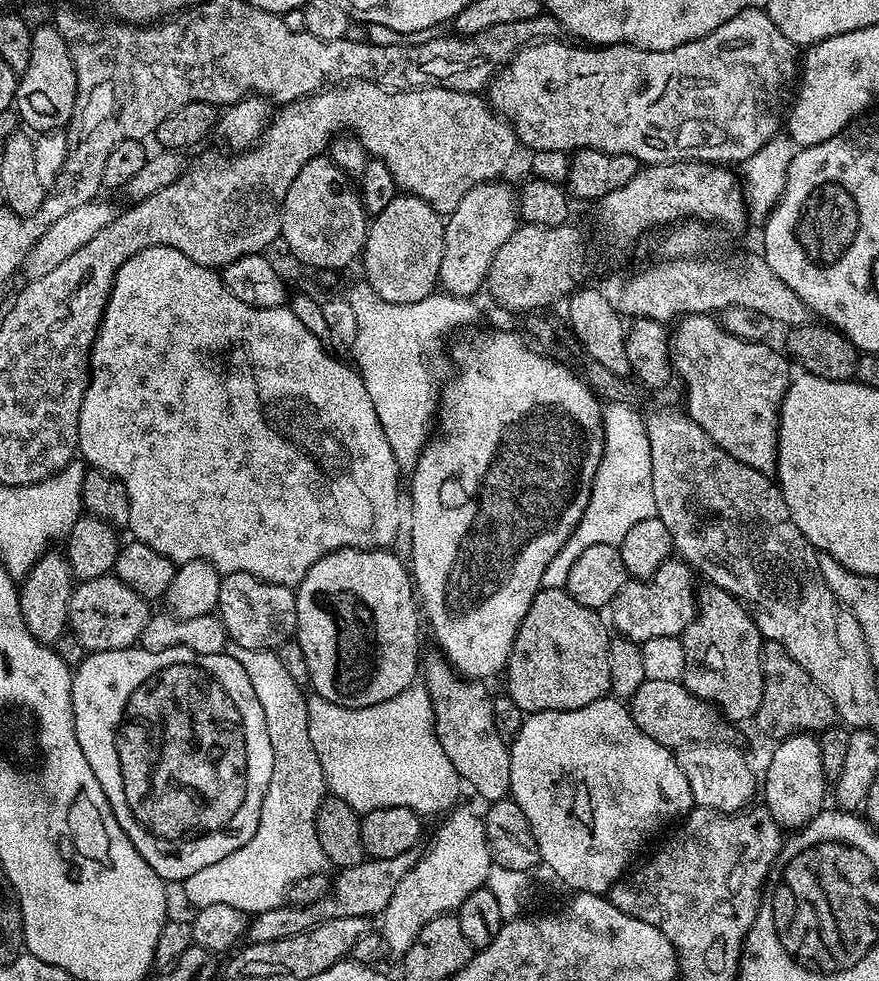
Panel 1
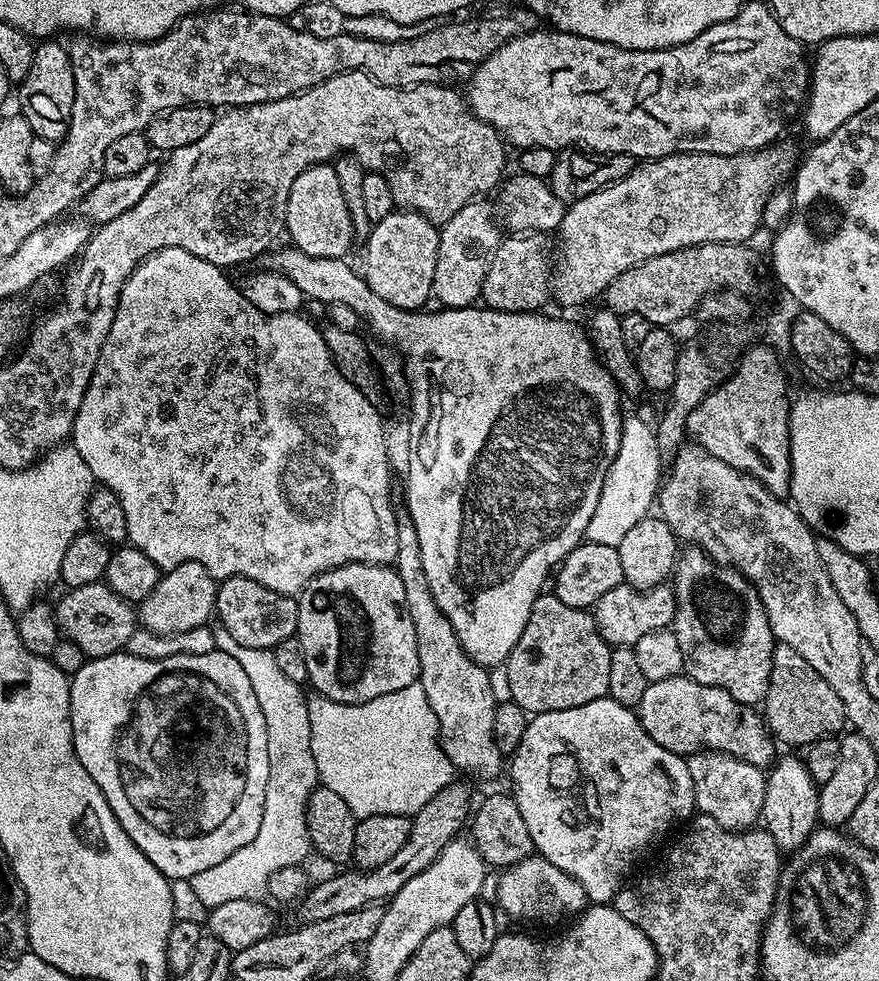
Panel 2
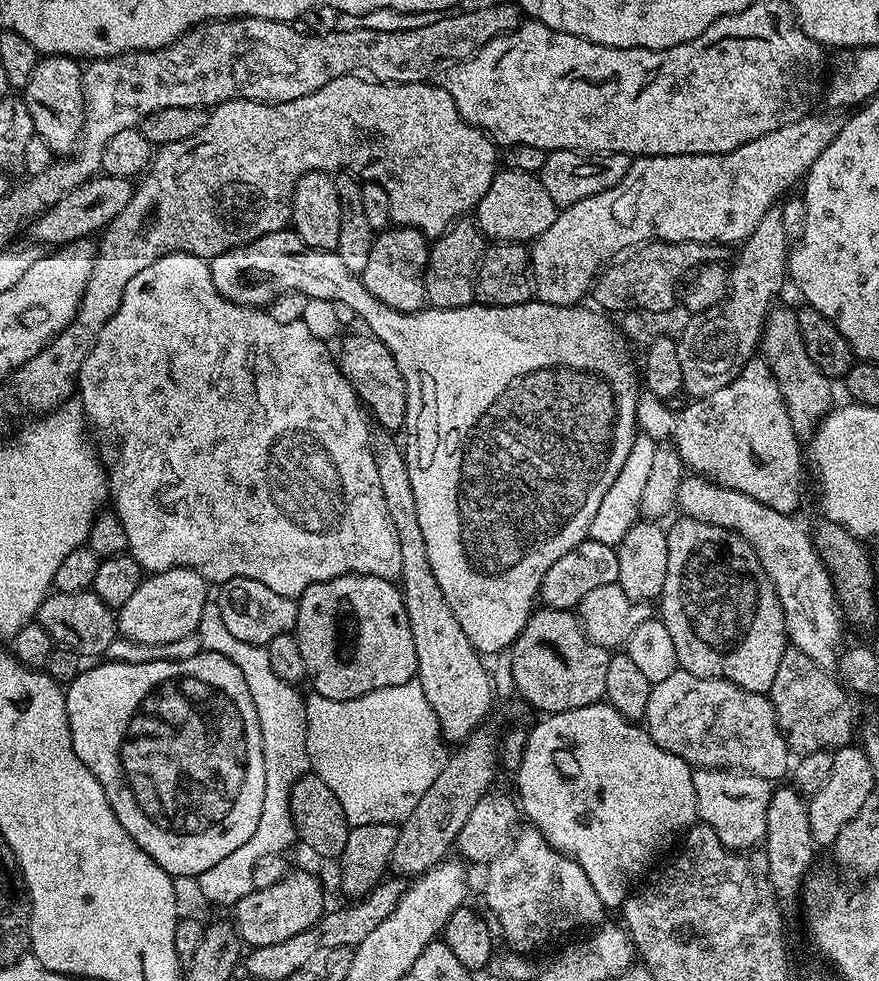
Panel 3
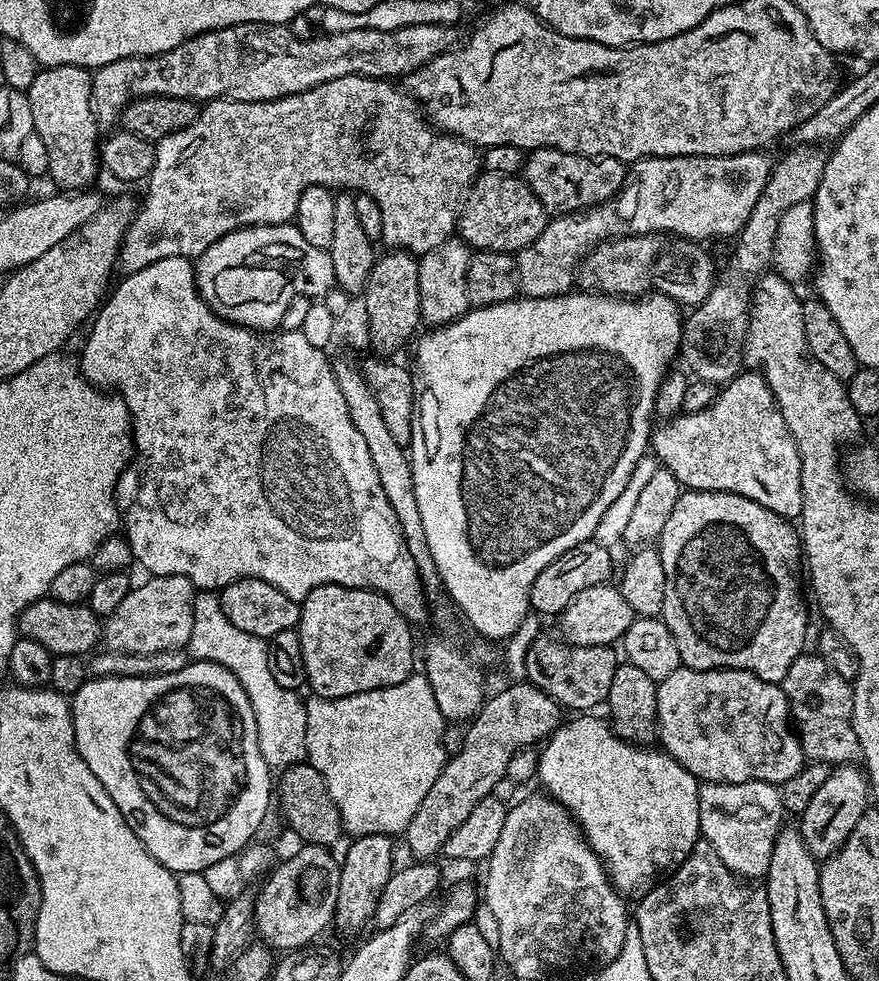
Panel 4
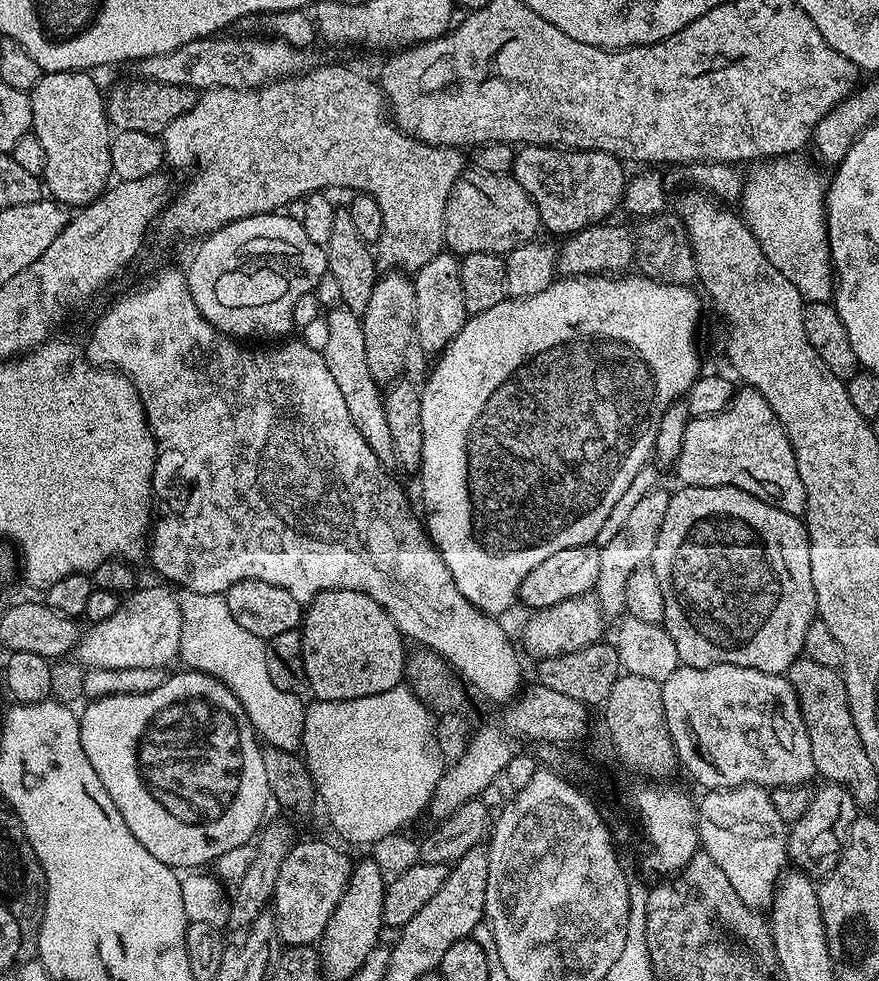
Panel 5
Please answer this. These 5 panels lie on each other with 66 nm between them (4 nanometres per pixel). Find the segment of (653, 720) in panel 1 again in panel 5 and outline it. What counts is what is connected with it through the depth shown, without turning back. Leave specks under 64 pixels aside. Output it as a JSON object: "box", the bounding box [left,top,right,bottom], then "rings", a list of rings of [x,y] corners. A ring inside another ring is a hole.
{"box":[660,664,817,790],"rings":[[[719,664],[709,668],[685,668],[681,666],[674,670],[674,674],[670,674],[670,678],[663,680],[660,689],[662,690],[664,717],[670,730],[670,738],[676,747],[679,763],[701,784],[701,789],[740,788],[743,784],[757,784],[760,788],[771,790],[783,784],[807,785],[808,779],[817,775],[814,766],[814,754],[810,750],[810,734],[806,730],[806,722],[800,713],[798,698],[794,694],[794,686],[788,681],[787,675],[766,674],[762,670],[754,670],[746,666],[730,666],[729,664]]]}

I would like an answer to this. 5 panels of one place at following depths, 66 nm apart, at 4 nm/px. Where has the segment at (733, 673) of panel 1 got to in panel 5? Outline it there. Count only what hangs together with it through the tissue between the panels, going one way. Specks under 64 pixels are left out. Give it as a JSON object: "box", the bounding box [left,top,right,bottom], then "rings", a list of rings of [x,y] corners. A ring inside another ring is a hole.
{"box":[650,486,817,674],"rings":[[[687,486],[677,487],[677,492],[673,491],[669,498],[669,506],[666,507],[665,521],[662,522],[661,532],[658,534],[657,545],[654,546],[654,552],[650,561],[650,566],[654,570],[654,574],[658,578],[658,586],[662,586],[662,599],[666,602],[666,614],[664,615],[664,628],[670,634],[670,638],[674,638],[674,646],[678,650],[678,658],[681,665],[685,668],[709,668],[710,666],[718,666],[719,664],[729,664],[730,666],[746,666],[754,670],[762,670],[766,674],[784,674],[787,673],[788,667],[795,660],[801,659],[804,643],[806,642],[806,630],[810,630],[813,620],[817,619],[816,615],[816,595],[814,594],[814,582],[810,578],[810,542],[808,541],[808,529],[805,521],[794,514],[786,514],[782,510],[778,510],[774,506],[770,506],[766,502],[762,502],[758,498],[754,498],[750,494],[746,494],[746,490],[738,490],[730,486],[718,486],[717,488],[690,488]]]}

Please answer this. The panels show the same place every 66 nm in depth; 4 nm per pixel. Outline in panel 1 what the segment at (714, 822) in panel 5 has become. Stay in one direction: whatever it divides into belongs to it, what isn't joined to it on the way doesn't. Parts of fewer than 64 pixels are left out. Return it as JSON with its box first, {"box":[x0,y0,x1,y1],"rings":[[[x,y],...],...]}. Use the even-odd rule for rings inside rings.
{"box":[676,742,758,812],"rings":[[[688,742],[676,752],[676,761],[690,782],[693,801],[699,807],[719,812],[738,812],[753,803],[752,795],[758,792],[758,776],[752,773],[748,760],[732,744],[717,742]]]}

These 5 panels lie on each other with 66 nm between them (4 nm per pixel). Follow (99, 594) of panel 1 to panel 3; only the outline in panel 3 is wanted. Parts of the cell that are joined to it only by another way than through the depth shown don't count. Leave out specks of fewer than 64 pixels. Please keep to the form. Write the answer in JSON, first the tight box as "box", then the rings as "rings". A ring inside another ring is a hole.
{"box":[35,590,118,658],"rings":[[[91,590],[74,594],[53,591],[36,611],[35,623],[40,624],[46,634],[50,634],[53,645],[74,650],[81,658],[100,658],[106,646],[118,638],[116,618],[114,609],[106,606],[106,602],[102,602],[102,598]]]}

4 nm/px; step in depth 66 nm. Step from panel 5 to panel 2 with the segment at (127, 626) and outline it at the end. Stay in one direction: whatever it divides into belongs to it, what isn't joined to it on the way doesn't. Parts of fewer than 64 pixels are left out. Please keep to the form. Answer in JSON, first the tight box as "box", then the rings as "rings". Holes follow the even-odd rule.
{"box":[138,560,218,634],"rings":[[[193,560],[182,562],[182,566],[167,569],[161,575],[158,586],[146,599],[139,601],[138,620],[147,631],[162,634],[182,634],[182,630],[205,627],[213,619],[216,610],[218,582],[202,566]]]}

